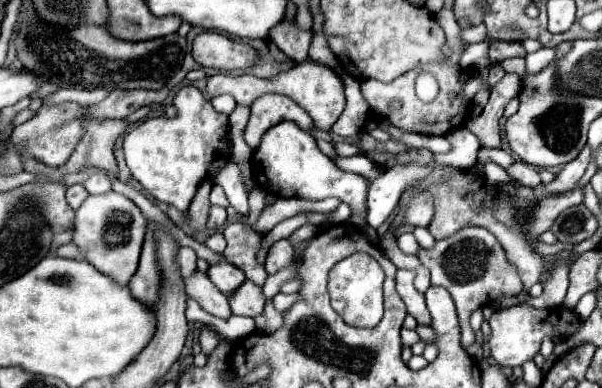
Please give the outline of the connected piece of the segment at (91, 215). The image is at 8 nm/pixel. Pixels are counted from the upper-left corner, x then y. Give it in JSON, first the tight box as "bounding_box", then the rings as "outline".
{"bounding_box":[73,190,147,286],"outline":[[[109,190],[107,194],[89,196],[77,210],[73,242],[85,252],[89,264],[93,264],[101,274],[107,274],[113,282],[127,286],[131,276],[137,272],[139,254],[147,222],[141,210],[123,194]]]}

